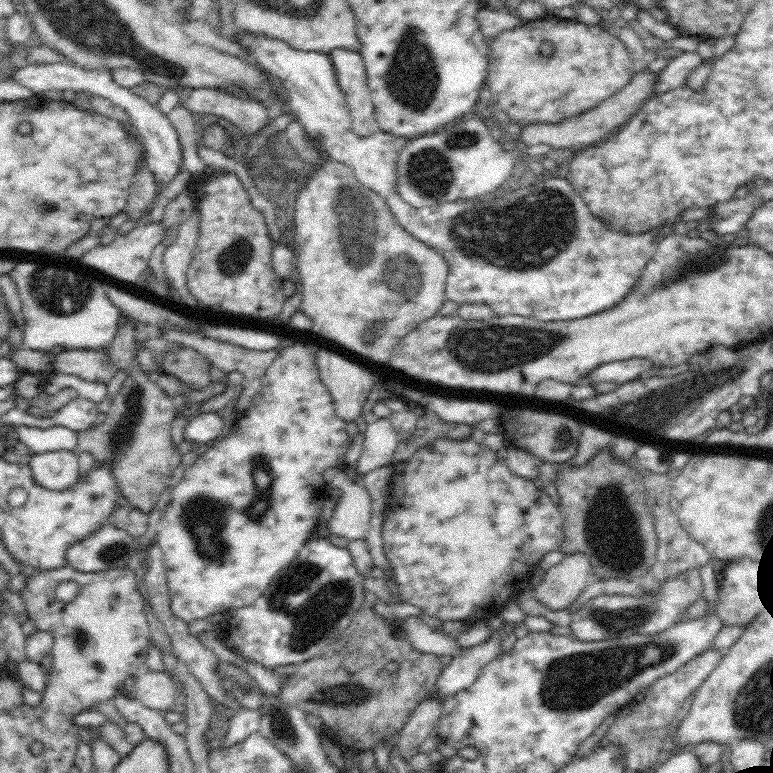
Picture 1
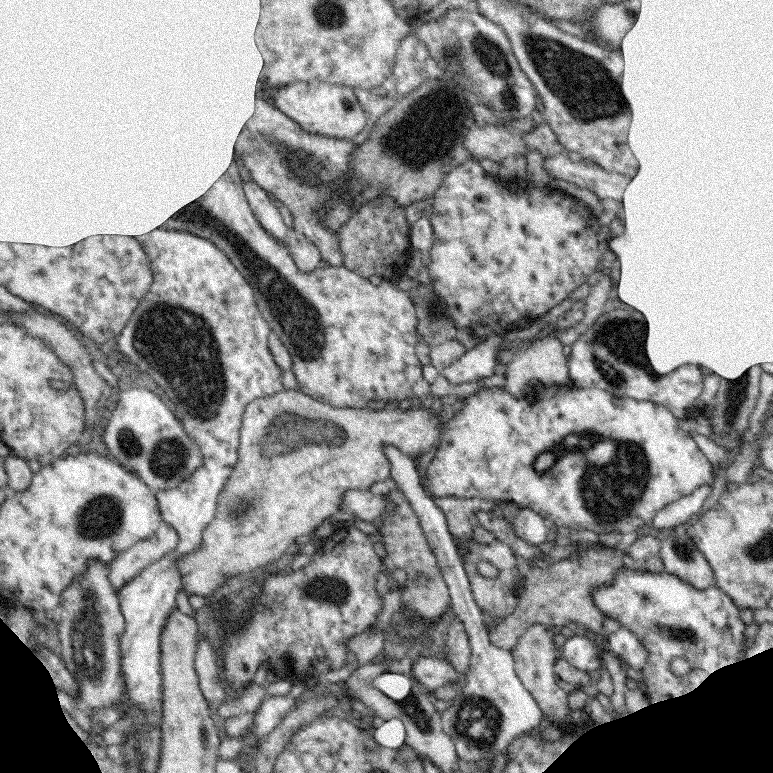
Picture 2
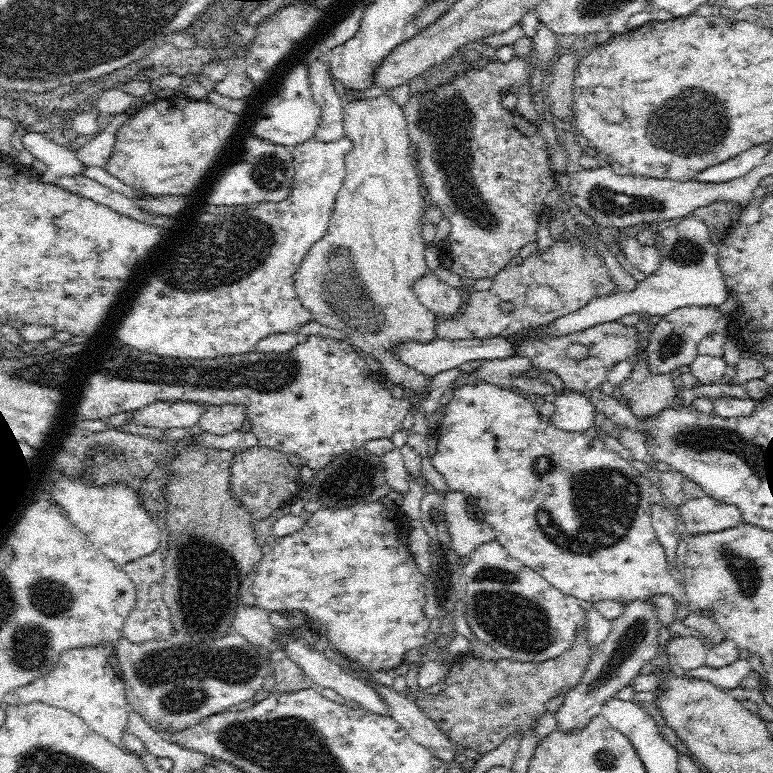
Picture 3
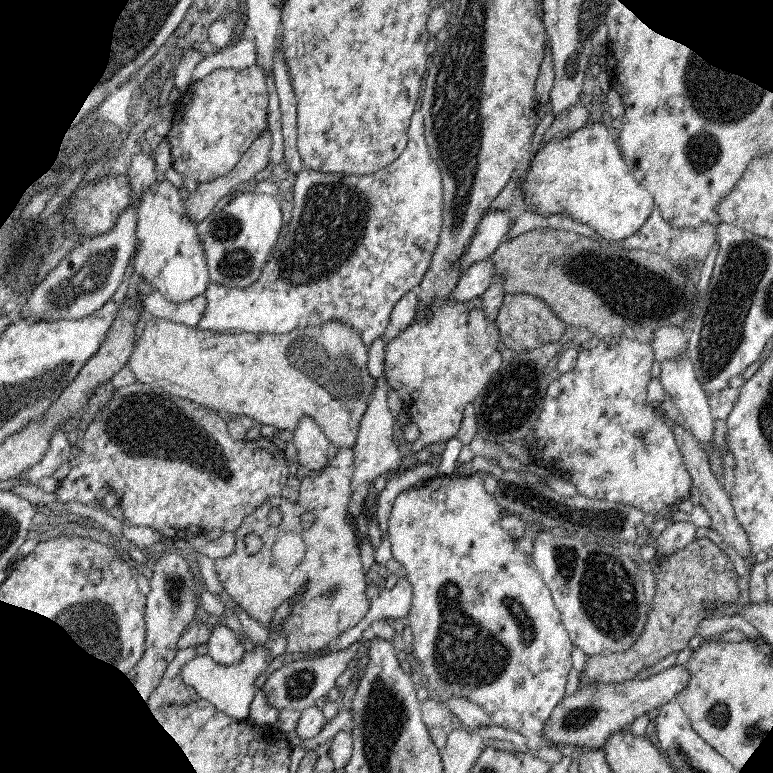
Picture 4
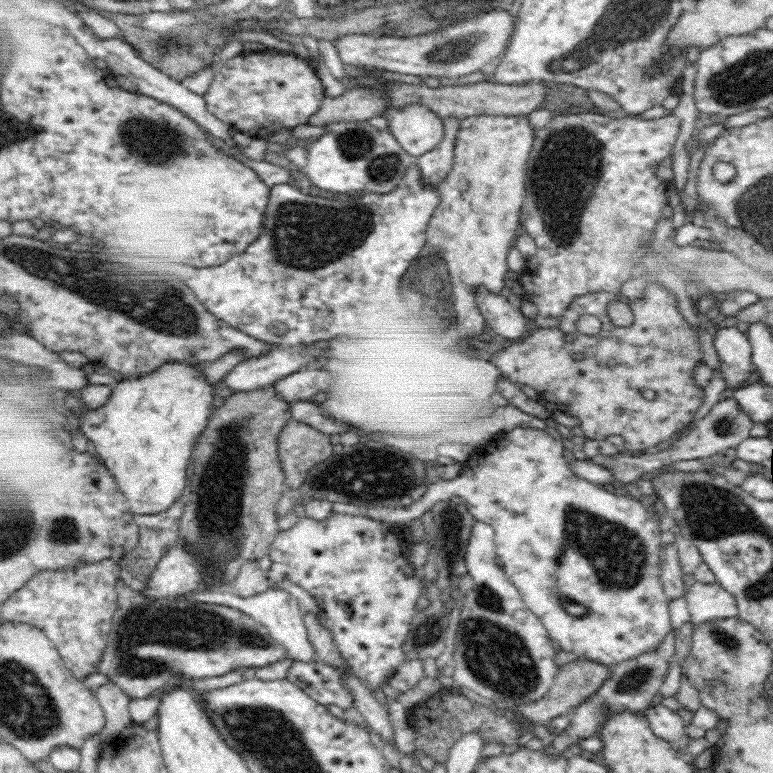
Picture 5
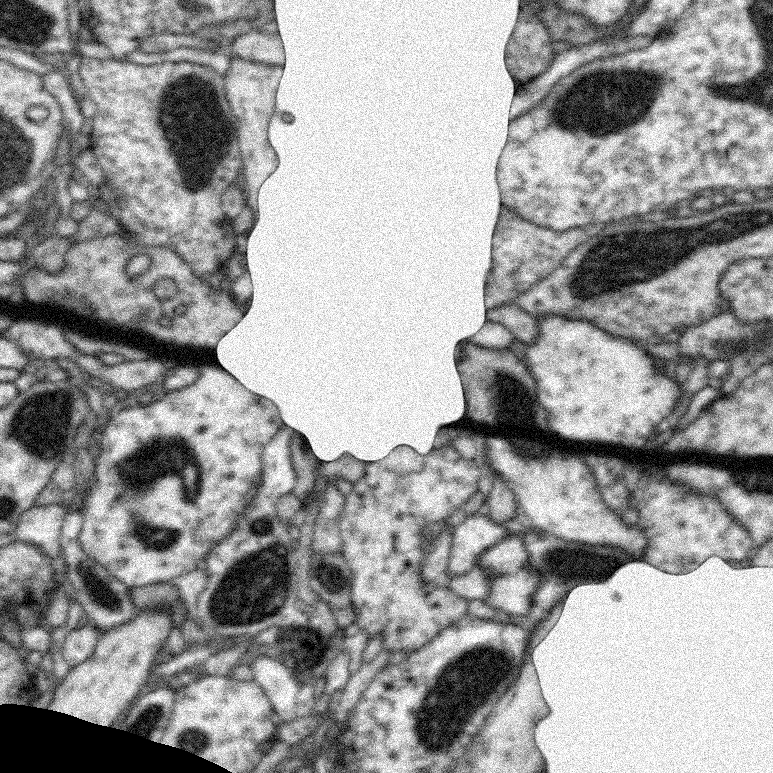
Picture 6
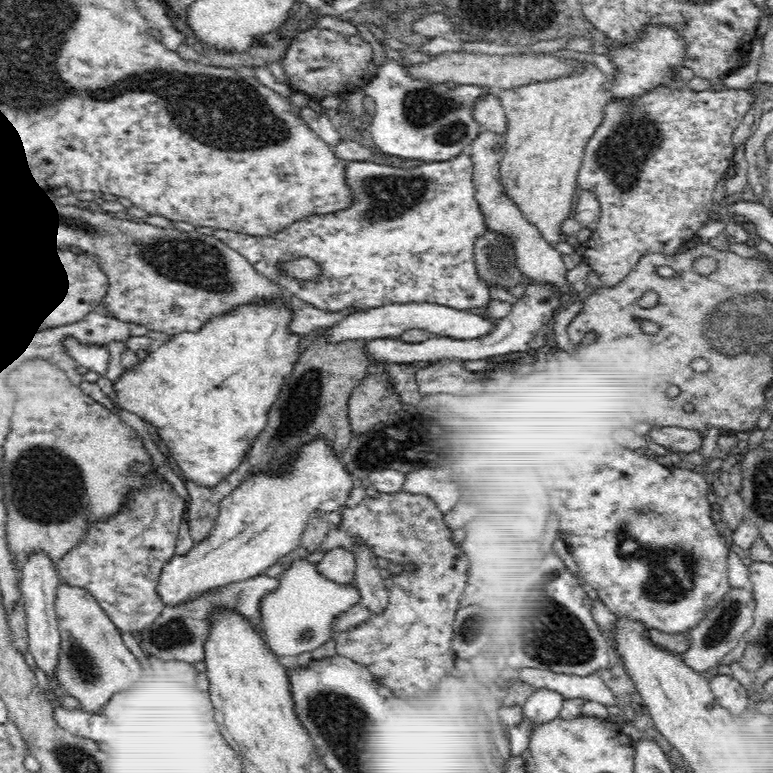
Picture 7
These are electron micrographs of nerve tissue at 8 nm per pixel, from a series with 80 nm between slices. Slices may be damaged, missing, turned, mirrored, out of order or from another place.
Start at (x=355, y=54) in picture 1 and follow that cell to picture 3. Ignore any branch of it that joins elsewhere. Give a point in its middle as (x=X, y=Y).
(x=330, y=127)

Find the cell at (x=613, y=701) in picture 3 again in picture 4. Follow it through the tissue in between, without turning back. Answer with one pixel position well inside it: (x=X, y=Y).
(x=704, y=770)

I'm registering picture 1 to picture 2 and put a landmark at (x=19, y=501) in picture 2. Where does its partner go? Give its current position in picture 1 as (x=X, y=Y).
(x=452, y=18)

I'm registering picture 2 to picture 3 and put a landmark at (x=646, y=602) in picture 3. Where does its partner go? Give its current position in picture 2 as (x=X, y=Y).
(x=724, y=461)

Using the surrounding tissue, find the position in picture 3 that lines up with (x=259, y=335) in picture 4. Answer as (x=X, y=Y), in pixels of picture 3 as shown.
(x=347, y=215)

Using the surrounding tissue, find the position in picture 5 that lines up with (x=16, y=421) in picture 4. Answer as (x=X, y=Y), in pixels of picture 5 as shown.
(x=611, y=43)

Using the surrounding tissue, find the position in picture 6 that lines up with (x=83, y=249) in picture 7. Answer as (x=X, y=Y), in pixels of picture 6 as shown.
(x=723, y=257)

